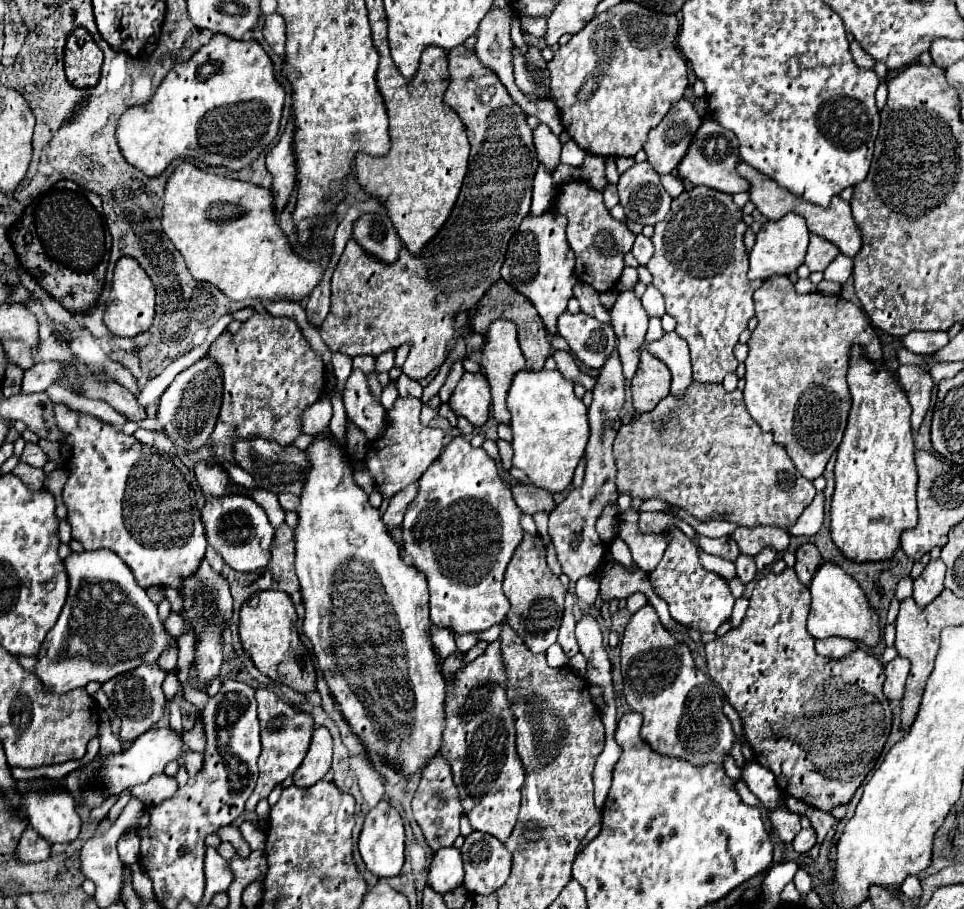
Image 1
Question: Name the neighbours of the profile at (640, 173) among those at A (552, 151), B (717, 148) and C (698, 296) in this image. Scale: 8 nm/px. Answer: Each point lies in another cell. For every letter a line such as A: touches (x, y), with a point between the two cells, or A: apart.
A: apart
B: apart
C: touches (667, 212)

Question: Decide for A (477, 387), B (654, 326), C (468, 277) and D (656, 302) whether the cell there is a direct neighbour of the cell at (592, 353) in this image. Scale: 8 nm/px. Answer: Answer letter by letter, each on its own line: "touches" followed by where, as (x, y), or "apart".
A: apart
B: apart
C: apart
D: apart

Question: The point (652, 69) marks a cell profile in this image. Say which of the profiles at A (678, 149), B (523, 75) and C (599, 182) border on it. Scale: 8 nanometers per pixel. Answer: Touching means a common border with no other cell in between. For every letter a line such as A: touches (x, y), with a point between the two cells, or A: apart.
A: touches (659, 121)
B: touches (548, 81)
C: touches (596, 154)

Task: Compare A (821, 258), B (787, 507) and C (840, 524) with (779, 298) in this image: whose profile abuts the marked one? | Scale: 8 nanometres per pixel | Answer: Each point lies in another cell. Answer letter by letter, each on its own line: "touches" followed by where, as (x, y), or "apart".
A: apart
B: touches (773, 439)
C: touches (848, 385)

